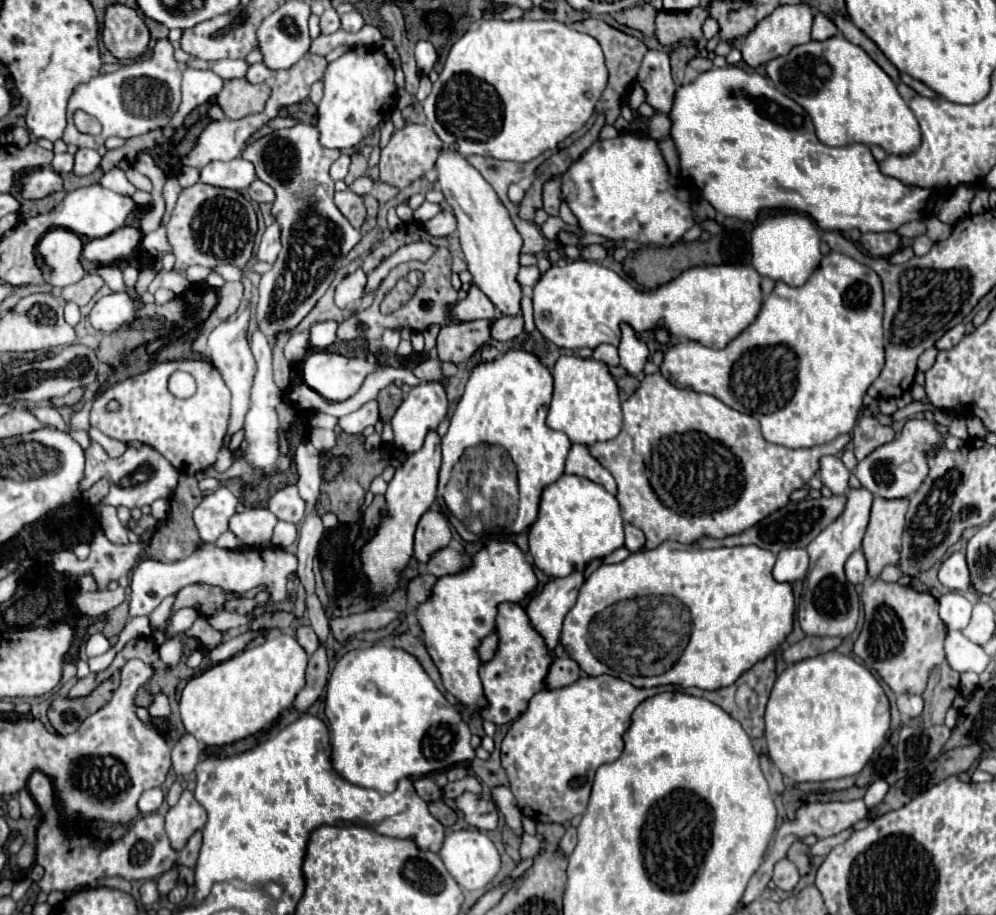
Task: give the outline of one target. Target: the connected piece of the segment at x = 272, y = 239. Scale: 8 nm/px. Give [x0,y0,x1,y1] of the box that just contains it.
[256,223,280,263]

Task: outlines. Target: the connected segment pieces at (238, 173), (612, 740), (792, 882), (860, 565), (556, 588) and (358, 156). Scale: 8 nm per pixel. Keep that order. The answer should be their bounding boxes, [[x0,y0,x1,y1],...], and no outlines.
[[200,157,256,191],[502,675,668,823],[772,859,800,891],[844,549,868,585],[526,573,584,655],[346,153,368,185]]

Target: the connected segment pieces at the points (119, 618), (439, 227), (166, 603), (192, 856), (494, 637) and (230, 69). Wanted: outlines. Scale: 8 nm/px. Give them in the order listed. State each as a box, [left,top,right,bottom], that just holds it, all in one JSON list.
[[104,597,128,639],[424,211,456,237],[148,597,174,629],[178,831,202,867],[478,629,498,663],[212,59,250,79]]

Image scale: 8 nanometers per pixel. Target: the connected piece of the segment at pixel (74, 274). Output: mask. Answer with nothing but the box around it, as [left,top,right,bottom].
[38,229,86,287]

